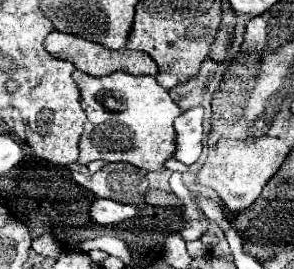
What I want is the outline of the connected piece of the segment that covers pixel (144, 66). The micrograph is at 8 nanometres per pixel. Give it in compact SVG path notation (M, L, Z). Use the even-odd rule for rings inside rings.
M53 30L45 38L45 50L51 52L55 58L73 62L77 70L83 70L89 76L109 76L113 72L127 72L127 74L133 74L133 76L145 76L145 74L155 76L157 70L159 70L159 66L153 62L153 58L149 58L149 54L145 54L145 52L135 52L135 50L129 50L129 48L113 52L113 50L103 48L101 44L95 44L95 42L89 42L89 40L71 36L71 34L63 34L59 30Z

